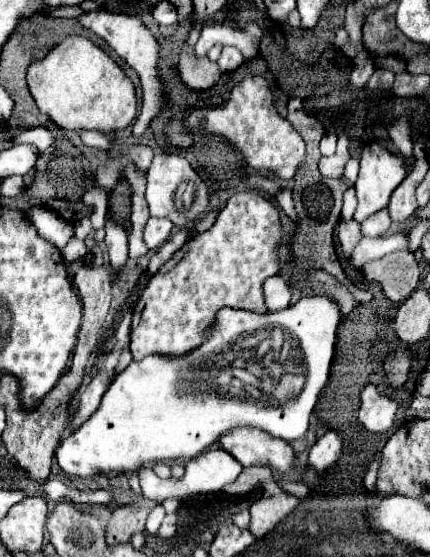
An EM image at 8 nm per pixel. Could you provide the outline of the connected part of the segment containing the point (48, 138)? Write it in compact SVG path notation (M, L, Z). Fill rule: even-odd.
M37 126L37 128L29 128L27 132L23 132L23 138L19 138L19 142L29 142L35 144L39 148L39 152L45 152L53 142L57 140L55 130L45 128L45 126Z

